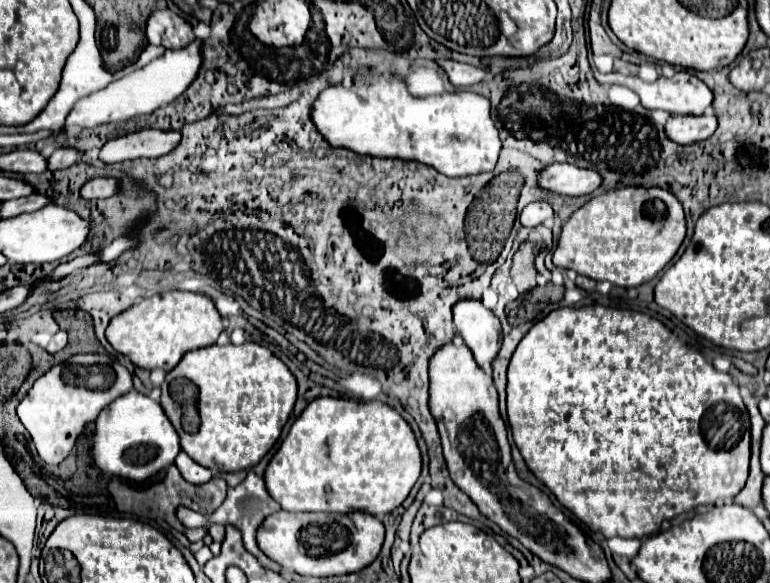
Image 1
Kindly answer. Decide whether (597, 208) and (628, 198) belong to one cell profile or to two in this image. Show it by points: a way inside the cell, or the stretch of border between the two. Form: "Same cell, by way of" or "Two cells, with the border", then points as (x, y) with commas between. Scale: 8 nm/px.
Same cell, by way of (613, 198)

